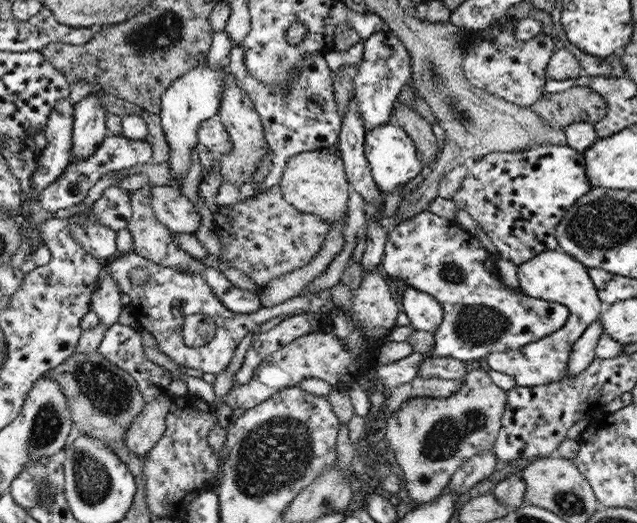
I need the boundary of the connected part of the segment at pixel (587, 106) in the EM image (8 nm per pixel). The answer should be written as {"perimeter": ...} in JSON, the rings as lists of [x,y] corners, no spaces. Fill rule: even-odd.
{"perimeter":[[[573,84],[565,92],[545,92],[529,107],[538,113],[544,123],[549,123],[554,129],[564,130],[573,123],[597,124],[605,118],[607,102],[591,88]]]}

